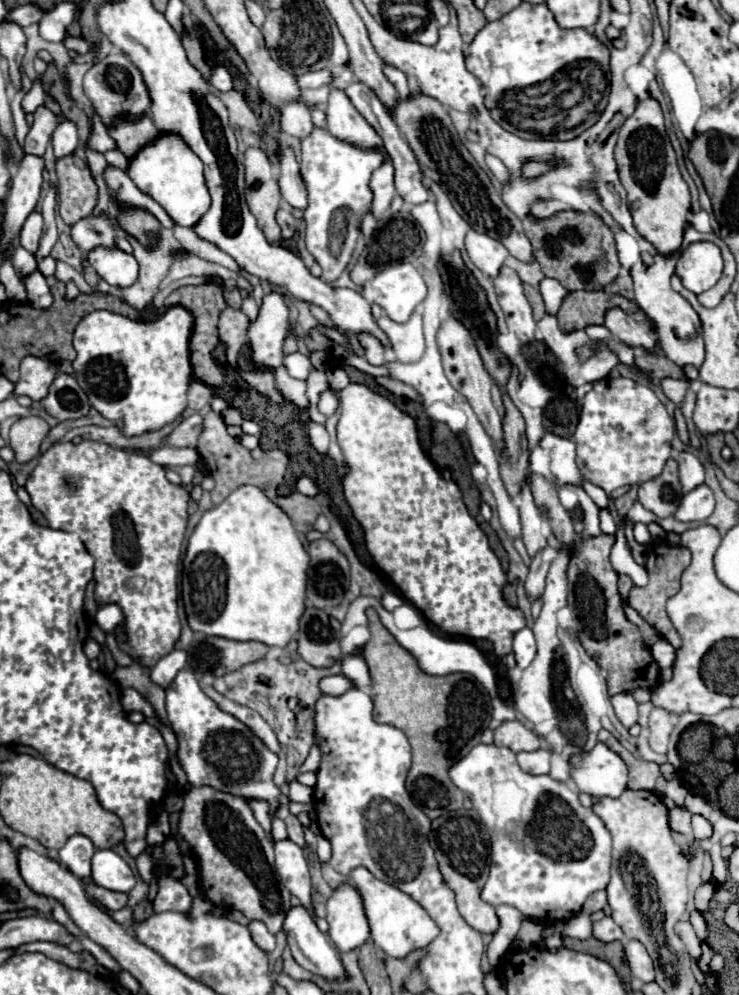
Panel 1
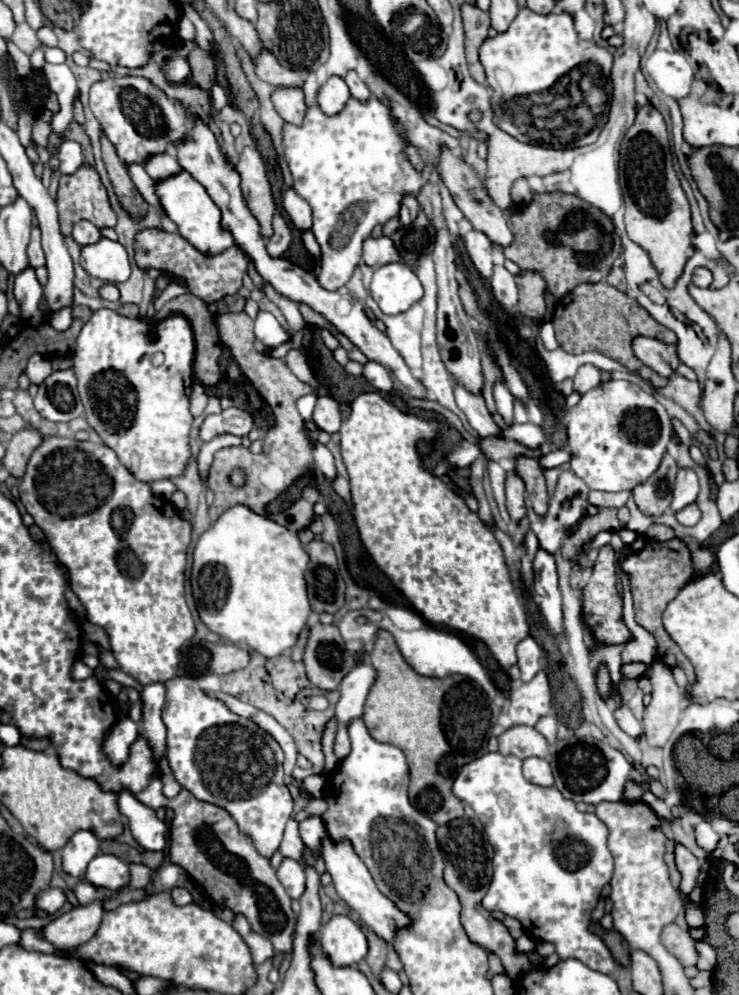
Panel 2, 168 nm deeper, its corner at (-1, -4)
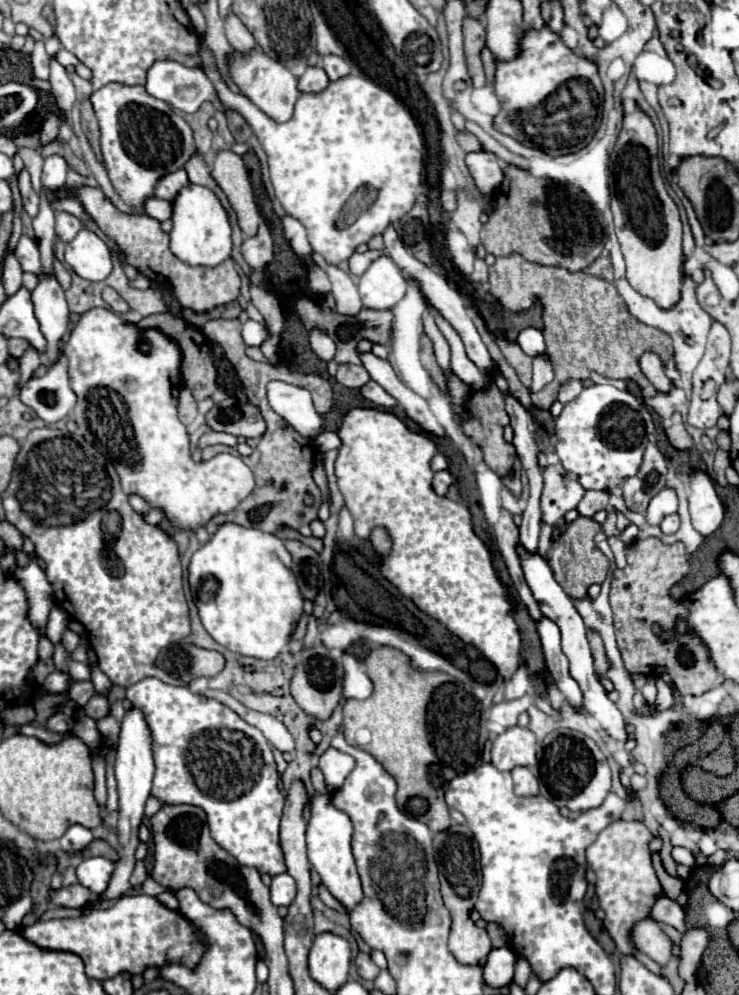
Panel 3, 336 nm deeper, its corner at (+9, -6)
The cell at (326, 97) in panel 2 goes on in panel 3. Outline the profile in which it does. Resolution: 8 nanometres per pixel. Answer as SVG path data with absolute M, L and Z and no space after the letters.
M308 66L306 72L298 78L298 88L302 92L320 92L328 86L328 78L326 72L320 66Z

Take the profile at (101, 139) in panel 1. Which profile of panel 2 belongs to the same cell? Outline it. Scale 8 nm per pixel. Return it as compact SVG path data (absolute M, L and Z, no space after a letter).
M124 164L124 166L126 166L126 170L128 170L132 182L136 184L138 192L144 196L144 200L146 200L152 208L162 210L162 206L160 206L160 202L158 202L158 198L156 198L156 194L154 194L154 180L146 174L144 166L142 166L142 164Z

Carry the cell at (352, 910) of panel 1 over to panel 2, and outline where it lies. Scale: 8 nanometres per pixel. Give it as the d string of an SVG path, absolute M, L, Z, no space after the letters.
M332 916L320 930L322 950L334 966L352 966L368 954L366 936L350 916Z

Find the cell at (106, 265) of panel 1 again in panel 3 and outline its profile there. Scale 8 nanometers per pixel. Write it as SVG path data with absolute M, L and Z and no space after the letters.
M82 228L76 238L66 244L64 256L80 278L104 280L112 272L112 260L106 242L88 228Z

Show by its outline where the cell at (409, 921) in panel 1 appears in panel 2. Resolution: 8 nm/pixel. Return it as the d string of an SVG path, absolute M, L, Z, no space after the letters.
M328 836L324 838L324 860L326 860L326 870L332 874L332 882L336 886L336 892L342 896L342 900L360 916L360 920L376 932L378 938L382 938L384 942L394 942L396 932L400 928L408 928L408 924L412 924L410 916L400 912L400 908L396 908L396 904L392 904L392 900L388 900L374 884L366 864L356 856L356 852L352 850L350 842L334 842Z

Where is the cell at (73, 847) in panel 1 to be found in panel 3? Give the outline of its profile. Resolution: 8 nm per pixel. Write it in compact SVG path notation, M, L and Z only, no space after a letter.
M74 824L74 826L70 826L64 832L64 836L60 838L60 844L62 844L62 850L64 852L76 854L76 852L82 852L92 840L94 840L94 836L92 836L92 830L90 828L84 828L80 824Z

